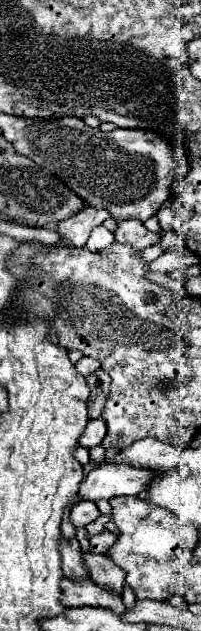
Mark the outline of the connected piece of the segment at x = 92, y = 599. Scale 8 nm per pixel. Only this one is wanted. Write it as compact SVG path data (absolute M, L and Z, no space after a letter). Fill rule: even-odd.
M63 577L61 579L61 603L65 607L105 607L113 613L121 615L125 611L125 605L121 601L121 595L113 593L111 589L95 585L91 579L73 581Z

